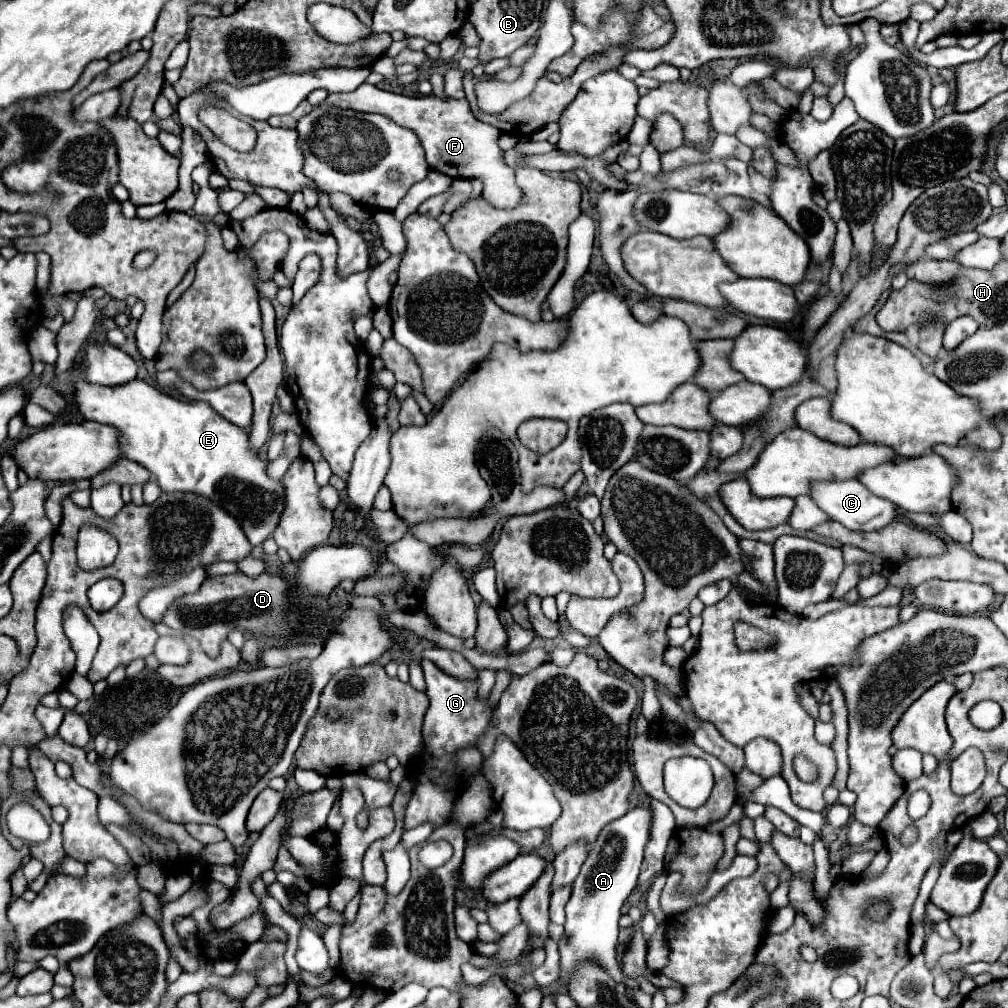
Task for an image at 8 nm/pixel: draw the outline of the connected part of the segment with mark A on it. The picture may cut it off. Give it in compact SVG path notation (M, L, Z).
M632 808L622 818L614 820L608 828L604 826L604 830L600 832L596 846L588 854L578 878L572 884L572 898L566 906L566 926L564 926L564 936L560 940L562 984L568 984L576 964L580 960L588 960L588 956L600 960L600 964L612 974L616 982L626 982L616 960L618 920L622 916L620 914L622 904L636 888L640 864L644 858L644 846L650 838L650 828L652 828L652 810Z

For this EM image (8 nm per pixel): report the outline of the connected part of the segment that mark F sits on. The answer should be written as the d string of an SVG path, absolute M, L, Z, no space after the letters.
M362 84L354 92L344 94L330 94L324 104L336 106L336 108L350 108L356 112L376 112L390 116L396 124L410 128L420 138L428 164L444 172L452 178L482 178L484 180L484 192L482 198L486 202L492 202L492 206L500 208L512 208L520 204L520 188L514 182L514 170L506 166L502 158L502 150L498 148L498 128L474 118L470 104L466 100L440 100L438 96L402 96L392 94L386 90L380 90L372 84Z

